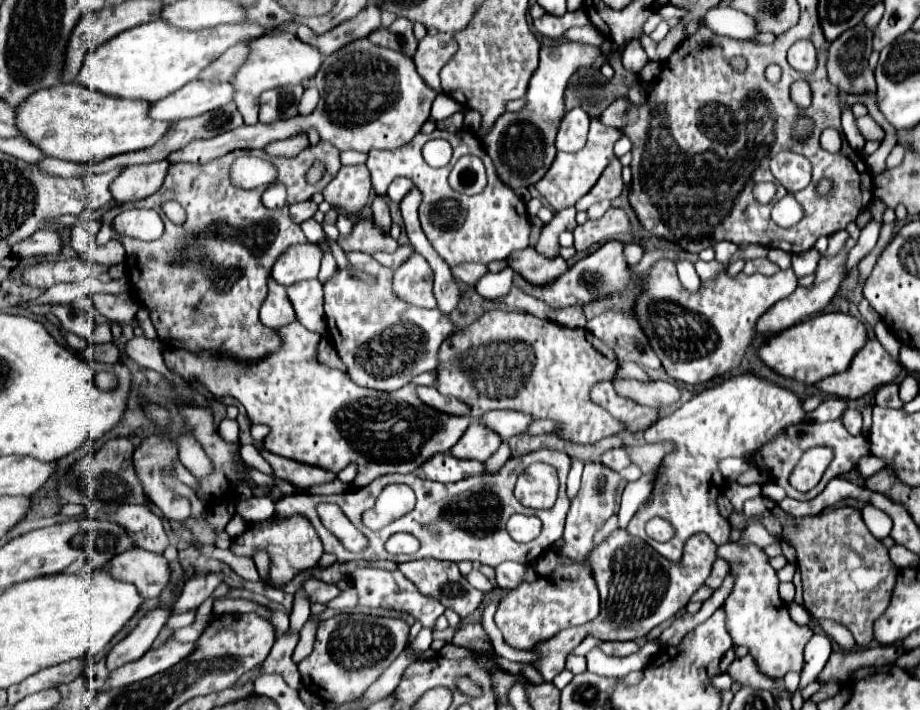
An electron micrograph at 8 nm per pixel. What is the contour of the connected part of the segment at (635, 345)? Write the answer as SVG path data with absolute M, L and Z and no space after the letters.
M605 312L587 322L587 330L593 332L599 340L611 344L615 354L621 360L633 360L647 368L659 368L661 362L649 348L647 336L641 332L639 322L631 312L617 314Z

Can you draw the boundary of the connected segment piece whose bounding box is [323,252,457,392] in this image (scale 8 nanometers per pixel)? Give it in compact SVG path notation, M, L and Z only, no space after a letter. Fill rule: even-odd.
M351 252L347 254L348 261L353 268L353 272L347 270L337 270L325 284L325 318L327 318L327 334L331 336L331 342L335 344L339 360L347 366L347 376L371 390L397 390L403 388L405 384L411 382L413 376L421 372L429 372L437 368L437 350L441 342L451 336L457 328L449 320L447 314L443 314L439 309L425 309L413 304L407 304L395 296L392 289L393 271L379 264L371 255L362 252ZM365 270L369 274L375 275L375 284L369 286L363 280L359 280L355 273Z

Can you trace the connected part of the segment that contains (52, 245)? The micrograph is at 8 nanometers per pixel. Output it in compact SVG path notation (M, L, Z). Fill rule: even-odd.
M39 230L39 232L33 232L27 240L21 240L19 244L15 244L15 248L11 248L11 254L29 258L29 256L55 254L59 250L61 250L59 234L53 230Z

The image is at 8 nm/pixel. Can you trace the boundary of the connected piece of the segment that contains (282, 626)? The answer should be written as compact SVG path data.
M271 610L269 622L273 624L275 630L281 630L281 632L285 632L289 628L289 616L285 612L281 612L281 610Z

